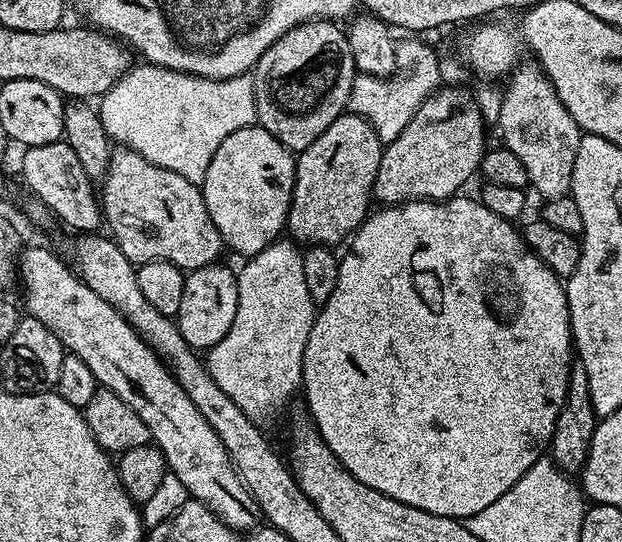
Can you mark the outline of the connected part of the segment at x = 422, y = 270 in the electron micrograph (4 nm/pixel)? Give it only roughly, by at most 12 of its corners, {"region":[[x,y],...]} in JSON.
{"region":[[482,199],[372,211],[301,396],[460,522],[548,451],[564,281]]}

